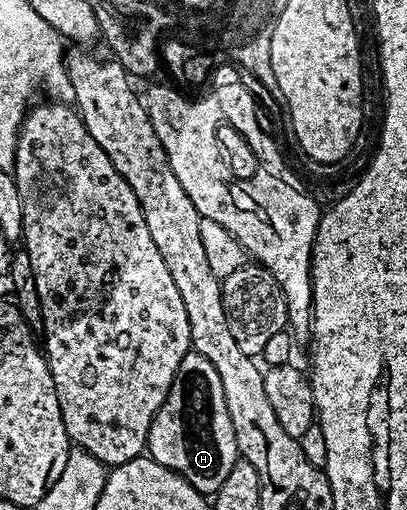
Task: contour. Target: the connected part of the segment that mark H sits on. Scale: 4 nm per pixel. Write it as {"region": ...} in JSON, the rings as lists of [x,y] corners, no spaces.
{"region":[[[191,350],[184,355],[174,374],[174,382],[150,426],[146,452],[151,460],[174,470],[199,492],[214,494],[222,482],[226,482],[226,474],[230,474],[238,459],[236,435],[234,422],[230,422],[230,410],[226,410],[226,398],[222,394],[222,378],[218,378],[218,370],[214,370],[210,358]]]}

